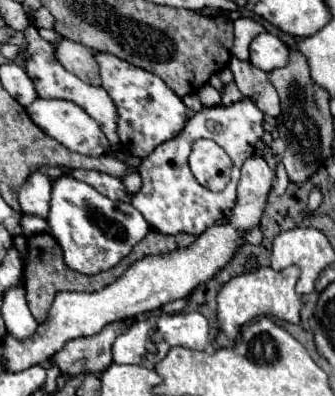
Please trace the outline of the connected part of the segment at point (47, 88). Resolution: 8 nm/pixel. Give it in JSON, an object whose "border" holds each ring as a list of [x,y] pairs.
{"border":[[[33,25],[27,27],[25,41],[27,41],[25,53],[29,57],[29,61],[27,61],[27,75],[33,79],[39,97],[43,97],[43,99],[67,99],[67,101],[73,101],[75,105],[79,105],[87,115],[91,115],[101,125],[101,131],[107,135],[111,145],[121,145],[119,135],[117,135],[117,121],[119,121],[117,107],[115,107],[113,99],[109,97],[109,93],[103,87],[93,87],[89,83],[83,83],[79,77],[75,77],[73,73],[65,71],[59,65],[59,61],[53,57],[53,45],[43,41]]]}

